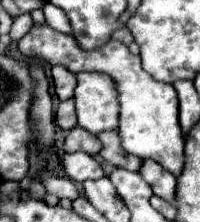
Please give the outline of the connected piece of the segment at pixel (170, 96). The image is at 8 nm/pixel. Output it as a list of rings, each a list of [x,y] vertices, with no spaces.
[[[48,23],[36,25],[20,39],[18,49],[24,57],[42,59],[50,65],[62,65],[72,73],[80,71],[96,71],[106,73],[116,83],[118,103],[120,103],[120,143],[126,153],[132,153],[140,159],[154,159],[172,175],[180,175],[180,167],[184,163],[184,137],[178,125],[178,97],[172,85],[156,83],[140,63],[138,55],[132,55],[128,47],[120,41],[110,39],[98,49],[82,51],[72,35],[64,35],[52,29]]]

